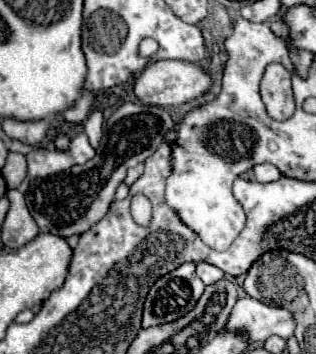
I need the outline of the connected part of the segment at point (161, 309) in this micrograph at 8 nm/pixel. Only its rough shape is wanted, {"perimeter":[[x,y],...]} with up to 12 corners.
{"perimeter":[[193,263],[159,277],[143,327],[171,323],[197,305],[205,283]]}

